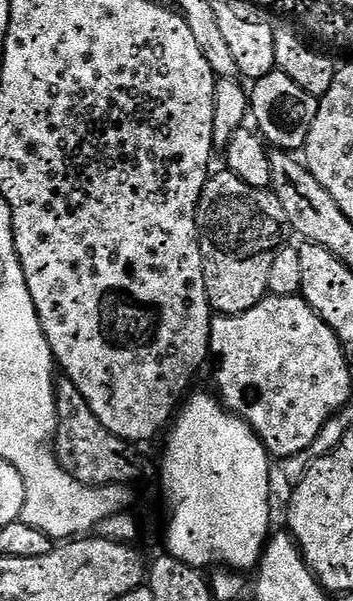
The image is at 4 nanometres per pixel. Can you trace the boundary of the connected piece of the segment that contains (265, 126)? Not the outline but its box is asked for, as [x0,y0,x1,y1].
[248,71,319,150]

